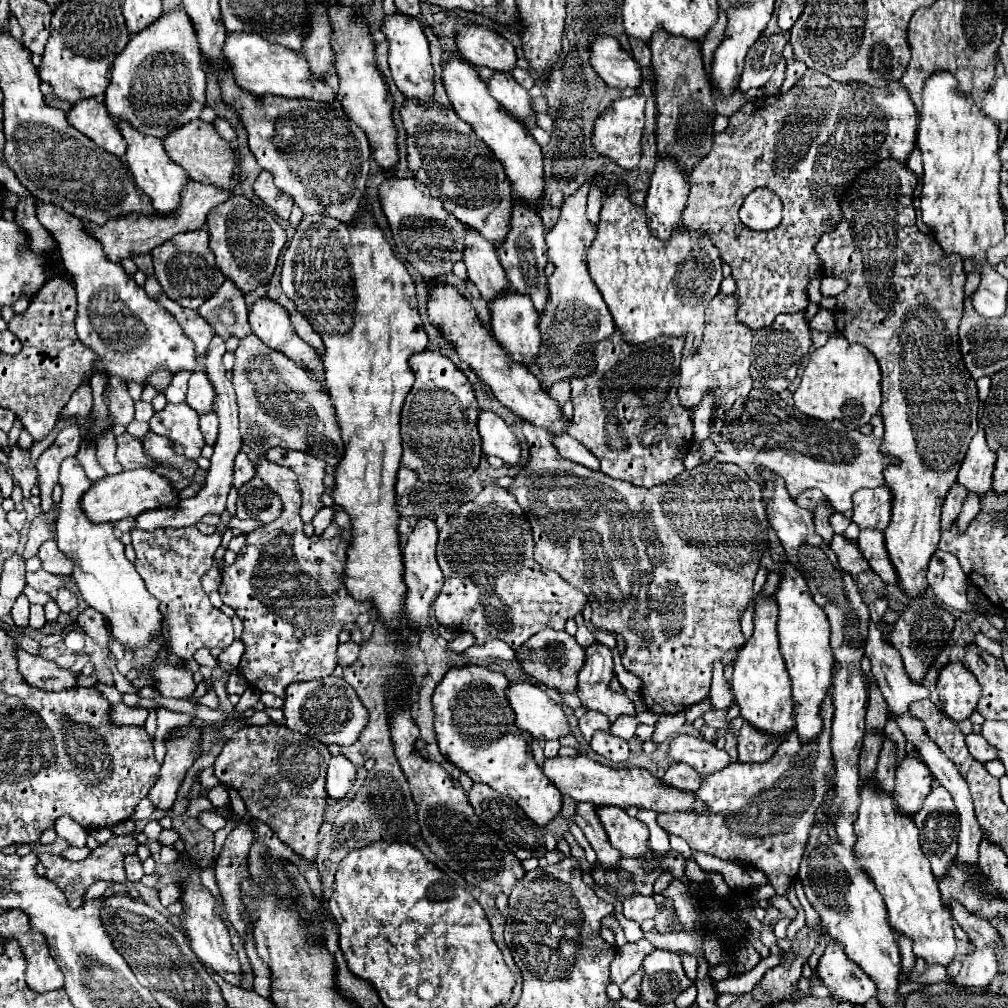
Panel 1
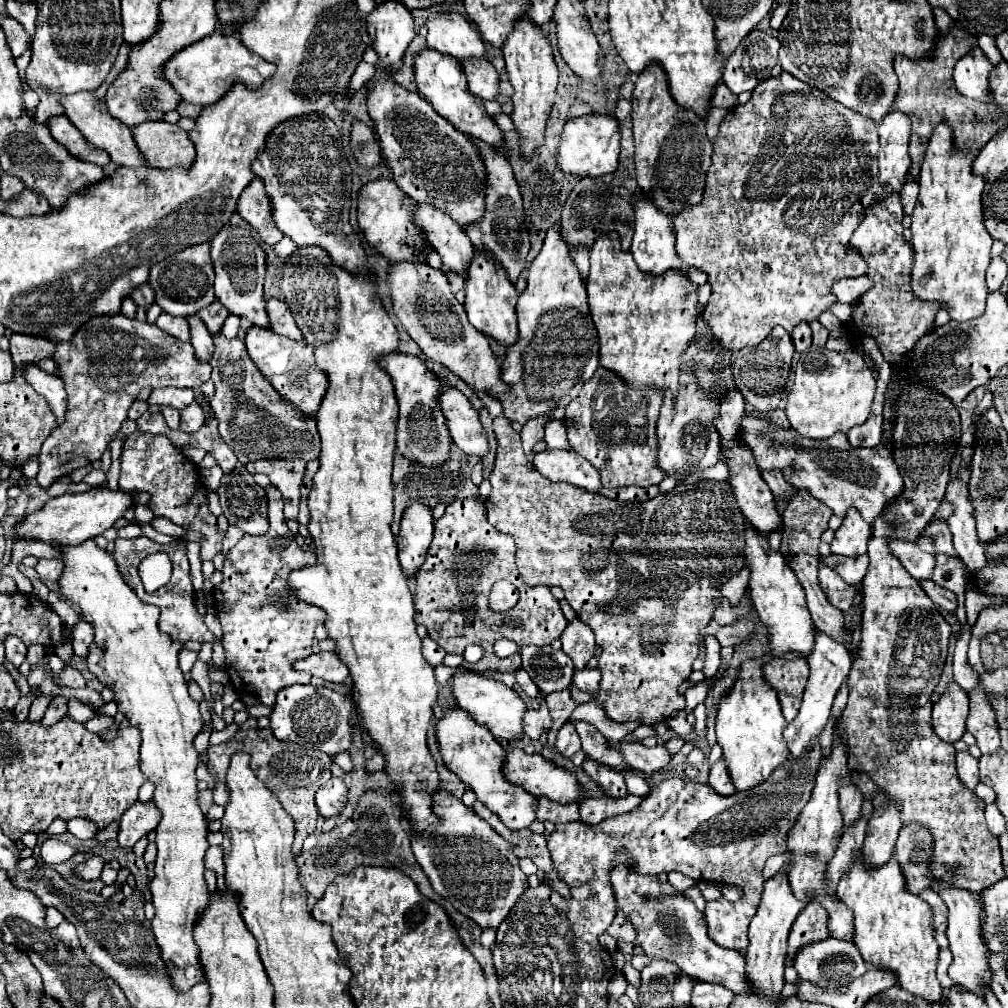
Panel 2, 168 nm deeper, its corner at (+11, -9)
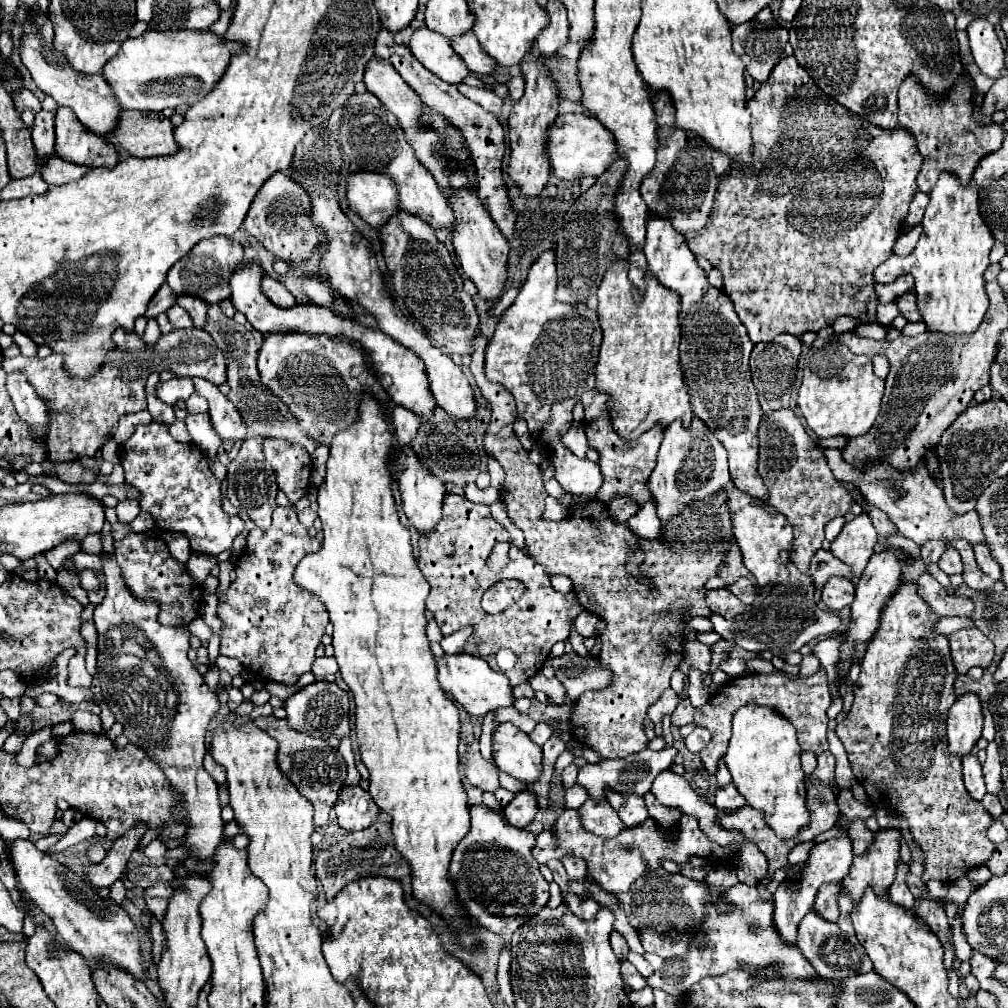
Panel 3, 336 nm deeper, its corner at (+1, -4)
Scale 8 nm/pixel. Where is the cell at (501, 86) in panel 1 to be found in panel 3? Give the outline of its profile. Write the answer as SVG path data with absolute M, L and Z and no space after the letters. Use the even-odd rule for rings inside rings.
M473 32L451 38L451 48L461 56L461 60L465 62L465 66L471 72L475 72L479 76L493 74L497 64L493 64L493 58L489 58L489 54L485 54L485 50L481 48L481 44L477 42L477 36Z

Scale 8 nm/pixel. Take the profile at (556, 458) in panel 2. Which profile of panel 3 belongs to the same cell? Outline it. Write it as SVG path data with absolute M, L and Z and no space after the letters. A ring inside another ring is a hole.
M543 252L531 266L515 302L505 310L501 320L497 322L495 334L485 350L485 374L489 380L503 384L517 402L517 414L529 426L529 432L535 442L543 444L548 457L553 460L557 482L569 494L587 494L595 496L601 488L601 470L597 463L586 458L580 459L563 446L561 436L573 424L573 408L579 402L585 390L595 388L595 362L601 346L601 326L597 314L587 310L583 302L563 304L555 300L557 288L557 272L555 272L555 252Z

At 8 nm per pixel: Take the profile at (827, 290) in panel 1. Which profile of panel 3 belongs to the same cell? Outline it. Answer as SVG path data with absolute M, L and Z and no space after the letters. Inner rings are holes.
M943 172L929 194L929 206L923 216L923 234L915 246L915 250L909 256L900 257L892 254L887 262L883 262L875 270L875 282L887 284L901 276L901 268L905 274L911 274L915 278L915 292L917 292L917 308L921 314L921 322L927 326L927 332L943 332L943 334L957 334L957 336L969 336L977 330L977 326L983 322L983 316L987 312L987 294L985 294L985 280L983 272L989 266L989 252L995 242L989 226L983 222L979 214L977 204L977 186L961 186L959 178Z

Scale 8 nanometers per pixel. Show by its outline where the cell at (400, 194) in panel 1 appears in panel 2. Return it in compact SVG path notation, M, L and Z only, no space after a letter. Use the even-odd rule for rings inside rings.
M377 179L361 187L359 191L359 207L357 207L357 221L363 229L365 239L369 245L379 251L389 263L395 261L415 261L415 259L429 259L429 253L435 251L427 243L427 235L423 235L421 227L415 227L413 211L417 201L403 193L391 179Z

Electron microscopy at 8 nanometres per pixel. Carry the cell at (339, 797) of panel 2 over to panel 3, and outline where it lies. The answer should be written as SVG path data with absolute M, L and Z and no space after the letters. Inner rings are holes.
M353 786L341 790L335 804L335 812L341 828L345 828L347 832L359 832L369 828L377 820L379 808L369 792L359 786Z

